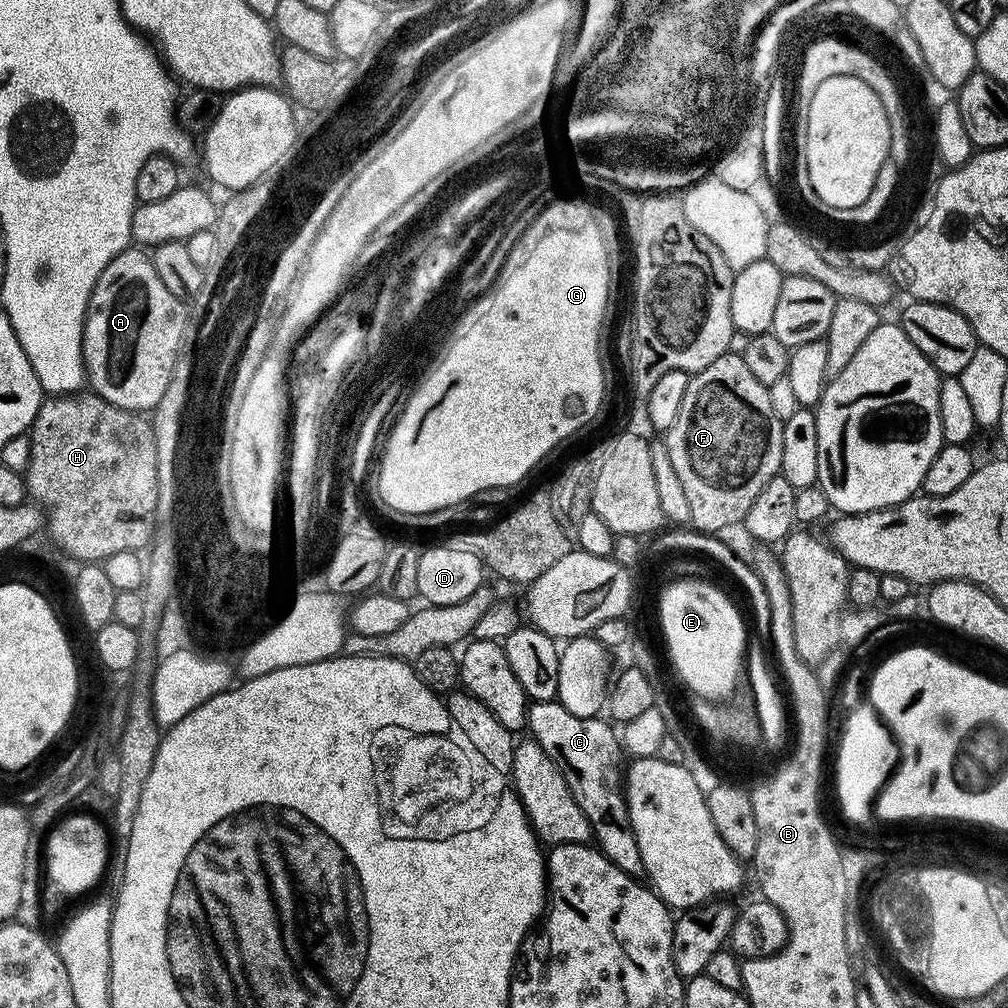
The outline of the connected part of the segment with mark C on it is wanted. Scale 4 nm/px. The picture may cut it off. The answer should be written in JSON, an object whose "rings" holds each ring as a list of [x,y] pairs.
{"rings":[[[541,700],[529,703],[526,728],[531,739],[539,742],[542,750],[554,758],[554,766],[558,766],[562,778],[566,778],[574,802],[578,802],[590,822],[595,847],[610,863],[618,866],[618,870],[640,878],[645,875],[642,850],[638,850],[638,838],[628,823],[628,799],[624,797],[626,753],[617,729],[607,719],[602,719],[578,717],[556,700]]]}

